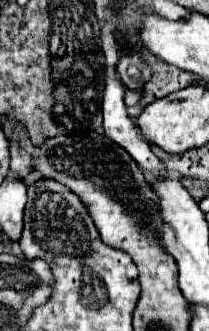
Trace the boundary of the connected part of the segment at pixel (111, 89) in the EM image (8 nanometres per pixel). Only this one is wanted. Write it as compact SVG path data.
M107 68L107 84L105 84L105 96L103 96L103 128L105 128L105 134L113 142L123 146L145 172L151 172L153 176L163 176L167 172L167 168L151 152L149 144L143 142L139 128L127 116L127 106L123 102L125 86L121 82L117 82L113 74L115 74L115 68Z

